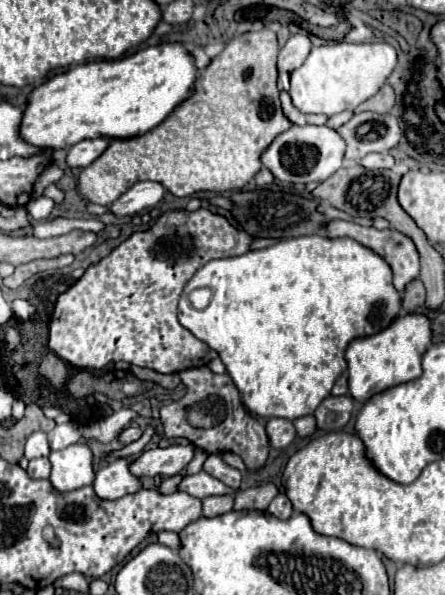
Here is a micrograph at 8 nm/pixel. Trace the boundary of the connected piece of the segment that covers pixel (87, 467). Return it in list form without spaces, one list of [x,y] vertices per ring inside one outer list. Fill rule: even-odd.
[[[71,444],[63,450],[51,452],[51,484],[59,492],[71,492],[93,484],[93,454],[87,444]]]

